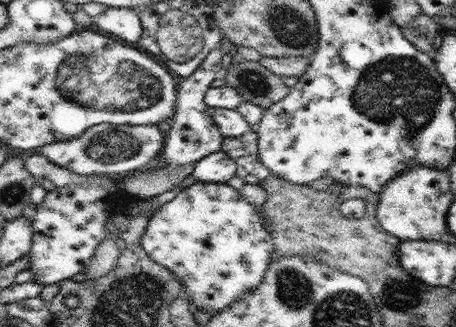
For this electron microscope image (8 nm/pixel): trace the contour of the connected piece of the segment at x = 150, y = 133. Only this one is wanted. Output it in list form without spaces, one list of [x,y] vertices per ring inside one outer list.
[[[101,124],[85,130],[79,137],[45,144],[35,152],[75,174],[113,177],[131,174],[152,165],[163,150],[164,142],[165,138],[157,125]]]

